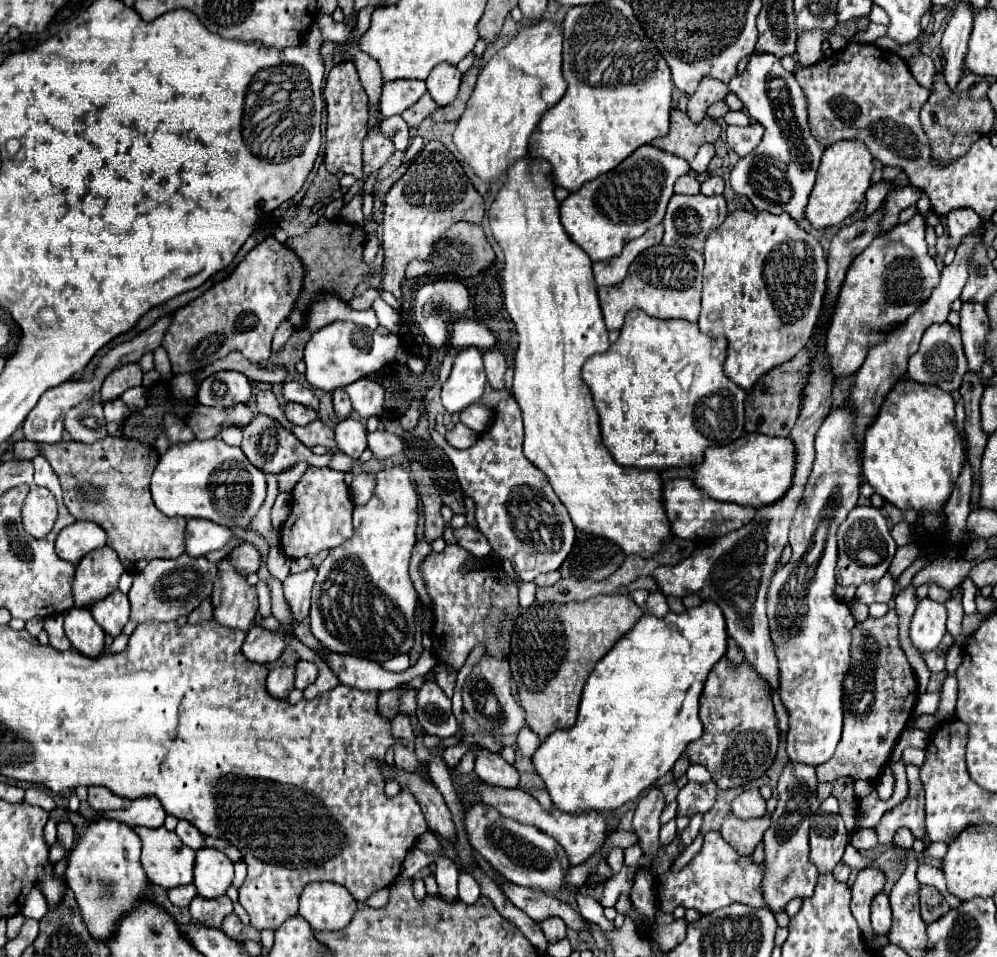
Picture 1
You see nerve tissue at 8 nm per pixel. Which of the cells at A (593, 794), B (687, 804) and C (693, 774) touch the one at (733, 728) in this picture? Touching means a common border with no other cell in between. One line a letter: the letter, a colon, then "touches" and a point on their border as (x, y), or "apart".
A: touches (700, 705)
B: touches (715, 783)
C: touches (704, 766)

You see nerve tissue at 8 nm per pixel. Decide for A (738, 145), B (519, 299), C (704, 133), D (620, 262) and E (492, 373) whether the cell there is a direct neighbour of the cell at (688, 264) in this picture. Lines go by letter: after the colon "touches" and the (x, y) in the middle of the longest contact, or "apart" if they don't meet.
A: apart
B: touches (601, 310)
C: apart
D: touches (628, 267)
E: apart

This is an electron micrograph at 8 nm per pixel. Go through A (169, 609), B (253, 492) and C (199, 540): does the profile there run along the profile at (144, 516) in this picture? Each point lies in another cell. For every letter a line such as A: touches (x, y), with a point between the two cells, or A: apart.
A: touches (159, 558)
B: touches (152, 497)
C: touches (184, 535)

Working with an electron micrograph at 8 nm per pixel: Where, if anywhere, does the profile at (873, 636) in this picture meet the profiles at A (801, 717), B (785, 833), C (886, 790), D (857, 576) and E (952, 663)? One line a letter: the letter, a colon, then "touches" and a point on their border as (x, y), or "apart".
A: touches (842, 698)
B: touches (816, 775)
C: touches (881, 772)
D: apart
E: apart

